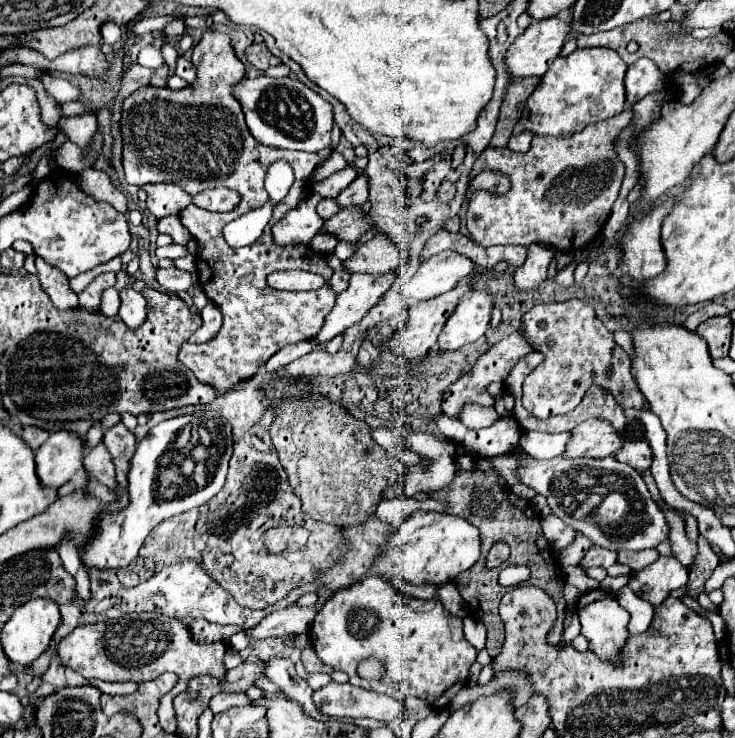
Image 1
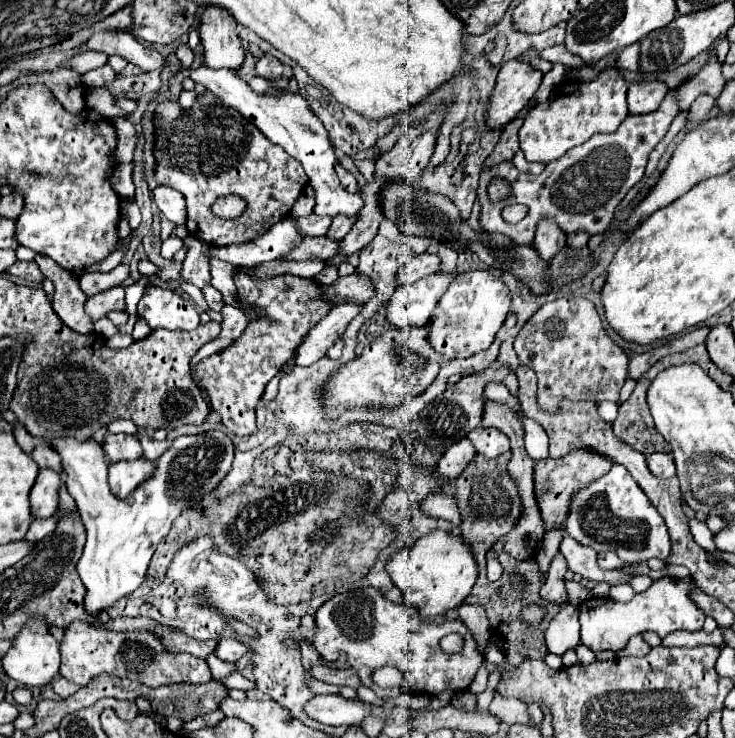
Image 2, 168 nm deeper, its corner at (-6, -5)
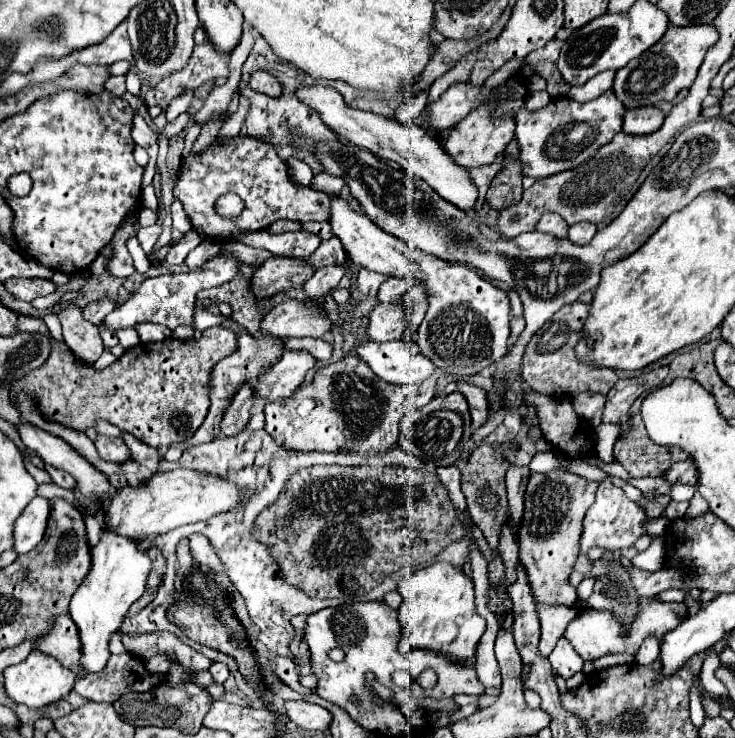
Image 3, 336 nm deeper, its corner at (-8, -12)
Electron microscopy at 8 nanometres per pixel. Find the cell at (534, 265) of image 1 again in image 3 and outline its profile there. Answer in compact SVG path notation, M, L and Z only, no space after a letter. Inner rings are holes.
M543 214L541 220L537 222L537 232L551 234L555 238L567 238L567 222L559 214Z

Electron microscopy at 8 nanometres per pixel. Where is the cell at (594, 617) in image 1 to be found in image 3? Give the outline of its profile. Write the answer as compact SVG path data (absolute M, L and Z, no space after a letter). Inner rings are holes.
M641 598L639 612L633 616L629 624L621 622L613 612L585 608L565 630L565 638L573 644L577 654L583 660L597 660L607 654L637 654L641 642L649 636L663 638L667 632L677 628L689 616L689 608L679 602L661 602L655 598Z

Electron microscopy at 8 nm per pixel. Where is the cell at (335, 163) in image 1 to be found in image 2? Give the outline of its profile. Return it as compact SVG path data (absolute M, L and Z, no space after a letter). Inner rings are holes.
M307 187L303 191L303 195L297 199L295 207L293 207L293 215L295 217L305 217L305 215L311 215L313 213L313 207L315 207L315 195L313 195L313 189Z

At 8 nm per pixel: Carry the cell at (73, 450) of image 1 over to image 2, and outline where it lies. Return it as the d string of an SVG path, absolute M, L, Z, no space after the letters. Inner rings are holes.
M41 469L35 485L29 493L29 503L31 503L31 513L33 519L45 519L57 513L57 503L59 503L59 487L63 485L63 475L55 473L51 469Z

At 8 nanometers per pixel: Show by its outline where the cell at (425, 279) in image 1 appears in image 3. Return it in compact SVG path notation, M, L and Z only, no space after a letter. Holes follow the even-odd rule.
M401 302L379 304L369 318L367 334L373 342L389 342L399 340L407 326L407 312Z

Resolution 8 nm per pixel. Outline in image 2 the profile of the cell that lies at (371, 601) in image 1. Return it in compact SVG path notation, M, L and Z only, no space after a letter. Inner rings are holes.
M373 587L355 589L325 601L315 613L313 645L327 663L335 663L337 651L345 651L347 663L359 673L361 683L383 699L397 697L401 693L437 695L443 689L463 691L473 683L475 673L483 663L483 657L477 651L469 629L461 621L437 619L425 623L421 621L417 609L411 609L403 603L391 603L379 589ZM449 633L459 633L463 637L463 649L455 655L447 655L439 647L439 641ZM387 665L403 673L403 683L395 689L381 689L371 679L371 673L375 669Z

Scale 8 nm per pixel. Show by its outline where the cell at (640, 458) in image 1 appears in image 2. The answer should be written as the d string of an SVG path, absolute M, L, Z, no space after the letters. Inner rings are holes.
M651 453L647 457L647 465L649 465L651 473L659 479L675 475L675 461L669 453Z

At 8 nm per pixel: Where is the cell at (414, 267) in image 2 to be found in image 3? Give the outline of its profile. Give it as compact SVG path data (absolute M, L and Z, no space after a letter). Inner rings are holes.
M387 278L381 288L379 288L379 302L399 302L403 298L403 294L415 286L417 280L415 278Z

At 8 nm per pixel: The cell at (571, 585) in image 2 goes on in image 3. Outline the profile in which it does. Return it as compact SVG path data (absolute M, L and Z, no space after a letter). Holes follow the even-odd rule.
M569 472L531 474L525 492L523 524L519 528L519 556L527 570L537 604L575 606L579 602L577 590L569 584L569 576L579 556L581 522L587 508L595 502L597 488L597 482L589 482Z

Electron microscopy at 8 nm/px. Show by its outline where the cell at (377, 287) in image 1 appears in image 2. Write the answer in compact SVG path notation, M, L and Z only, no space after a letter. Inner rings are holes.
M335 305L327 317L323 317L301 341L297 347L297 353L293 355L293 363L301 367L309 367L315 361L319 361L327 349L345 333L349 321L361 311L361 305Z

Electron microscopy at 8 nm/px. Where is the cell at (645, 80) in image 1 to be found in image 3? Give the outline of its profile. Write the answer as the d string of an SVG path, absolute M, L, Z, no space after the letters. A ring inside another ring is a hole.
M641 106L641 108L629 108L623 118L623 130L627 134L647 134L661 128L665 114L657 106Z

